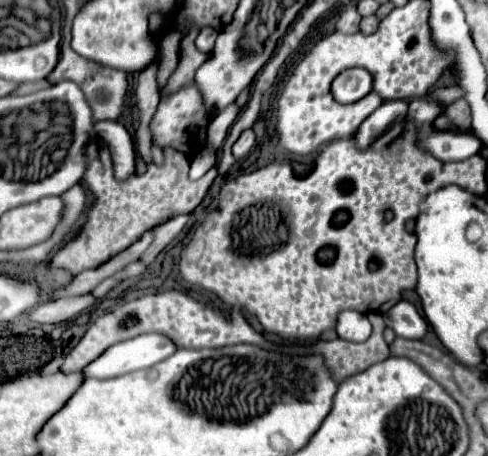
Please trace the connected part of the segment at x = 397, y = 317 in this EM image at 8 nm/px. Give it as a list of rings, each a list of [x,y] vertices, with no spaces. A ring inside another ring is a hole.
[[[409,301],[397,303],[385,315],[385,323],[387,323],[387,327],[391,327],[395,331],[395,335],[399,335],[403,339],[423,339],[423,335],[427,333],[425,319],[421,319],[419,311]]]

